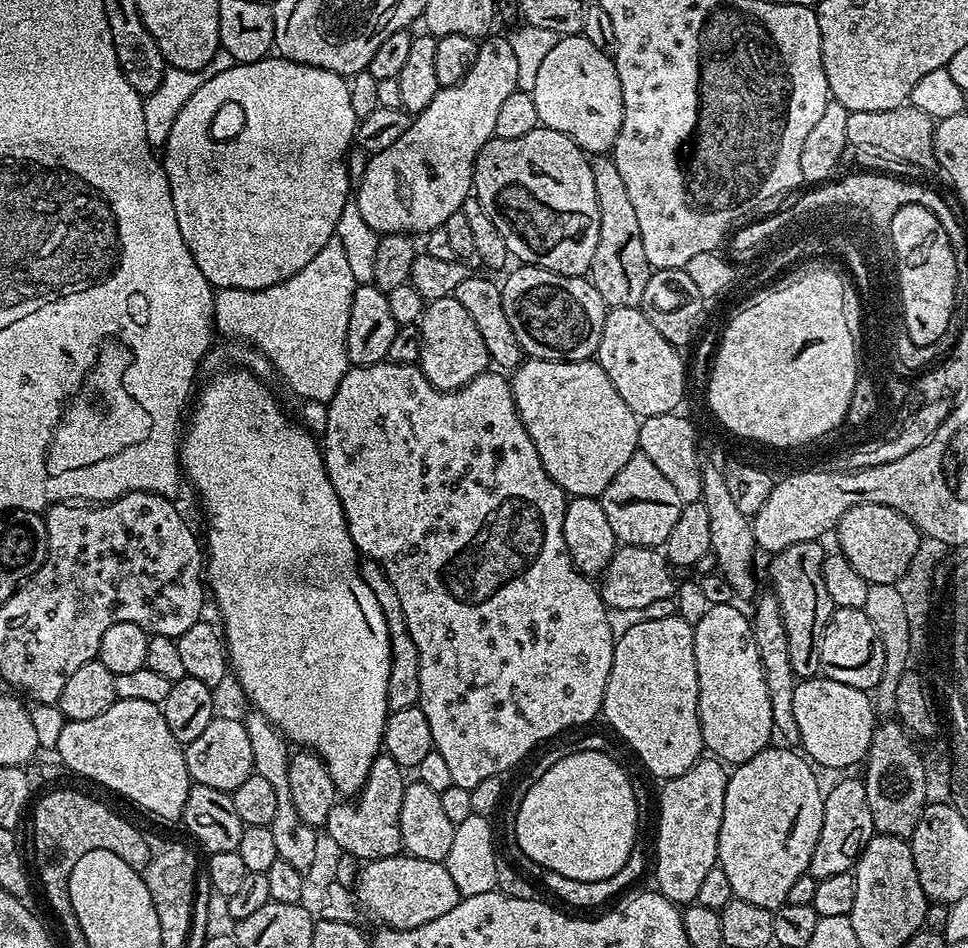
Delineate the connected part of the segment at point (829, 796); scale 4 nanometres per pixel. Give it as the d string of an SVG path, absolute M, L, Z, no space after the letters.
M863 779L838 781L832 789L827 789L824 798L822 834L818 834L818 846L814 846L808 872L816 881L825 880L834 874L852 872L856 859L863 854L864 848L874 835L877 835L877 830L874 819L871 818Z

